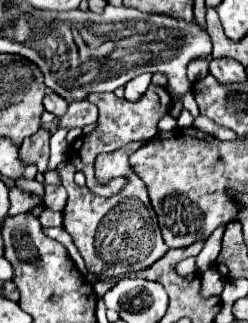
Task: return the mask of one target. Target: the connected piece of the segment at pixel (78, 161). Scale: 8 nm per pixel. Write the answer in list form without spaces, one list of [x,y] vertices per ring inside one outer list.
[[[149,84],[147,92],[137,102],[129,102],[125,98],[117,98],[115,94],[89,94],[87,102],[95,102],[95,106],[99,108],[99,120],[97,120],[95,130],[91,130],[89,134],[83,134],[75,144],[71,144],[69,154],[73,154],[73,156],[69,158],[69,162],[75,166],[75,170],[81,171],[87,176],[87,188],[93,194],[97,194],[97,196],[113,196],[113,194],[119,194],[125,188],[127,180],[125,178],[115,178],[109,184],[99,186],[95,182],[95,176],[93,176],[95,156],[99,152],[113,152],[113,150],[129,144],[133,140],[151,140],[155,136],[153,132],[157,132],[159,120],[171,108],[171,96],[169,96],[169,92],[163,86]]]

